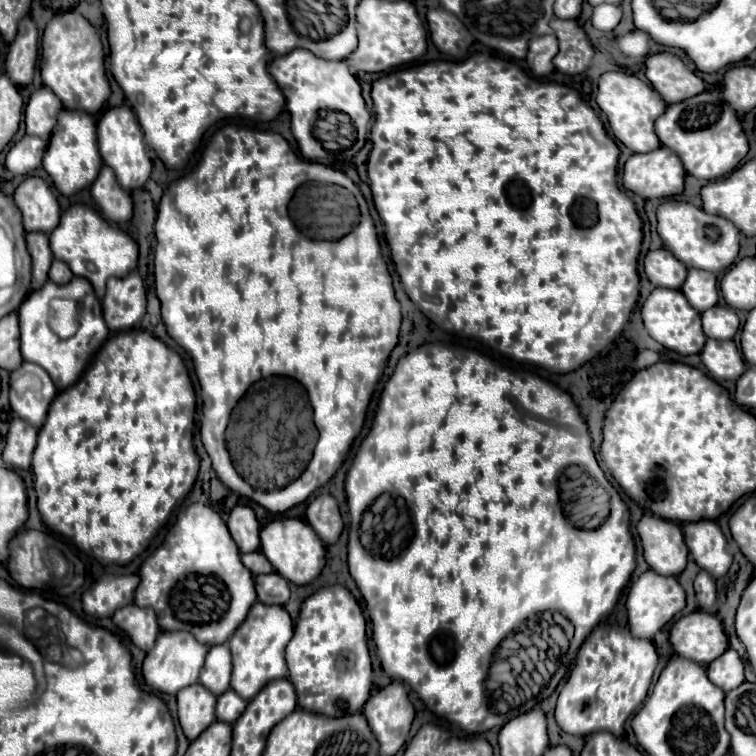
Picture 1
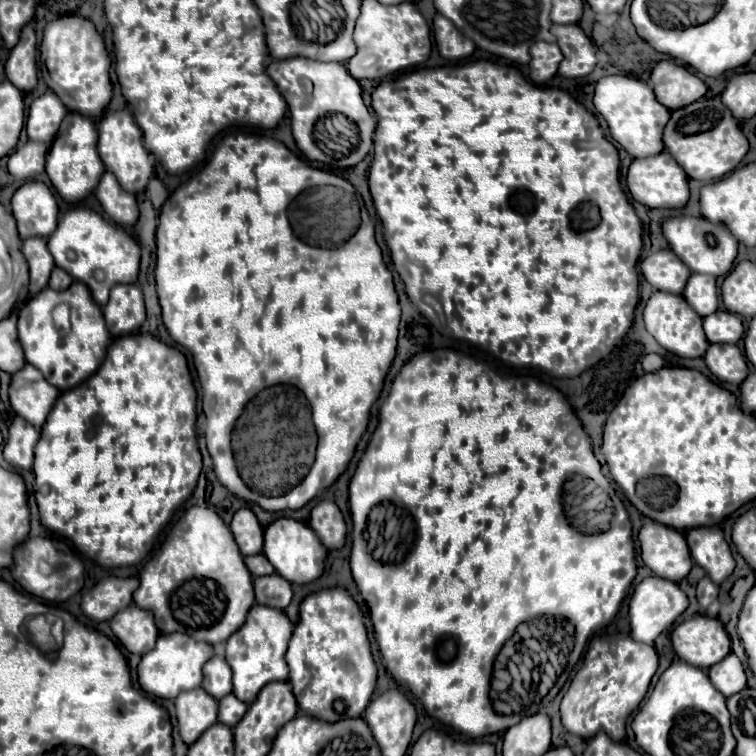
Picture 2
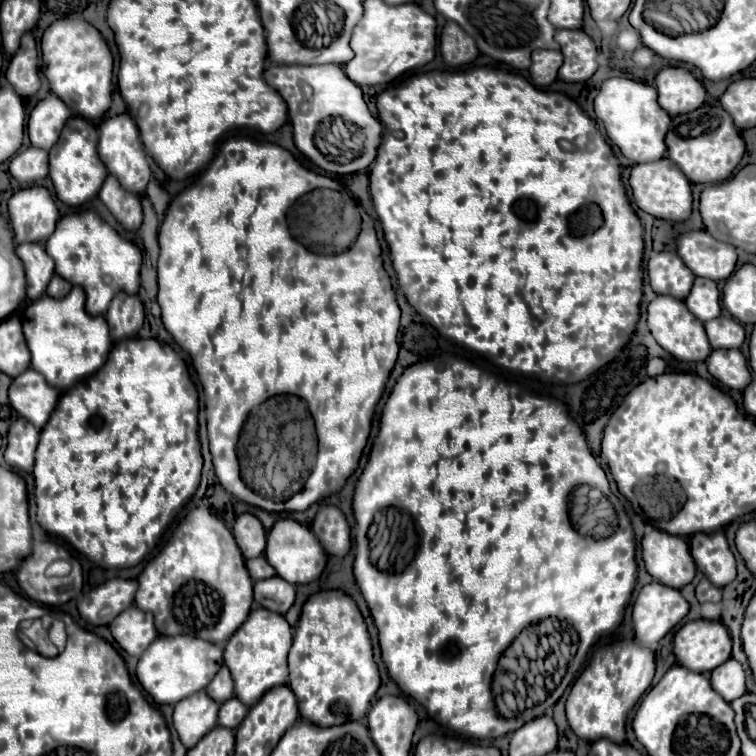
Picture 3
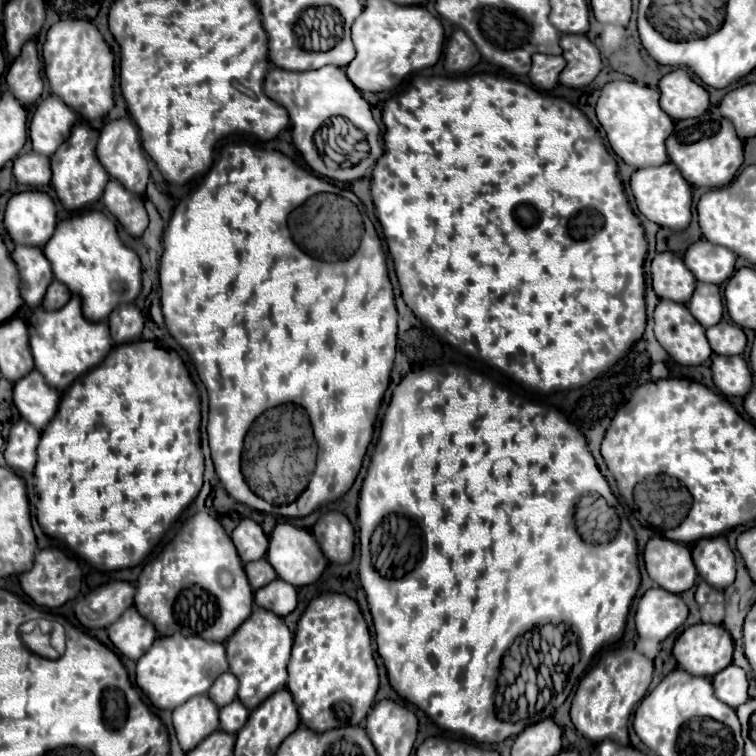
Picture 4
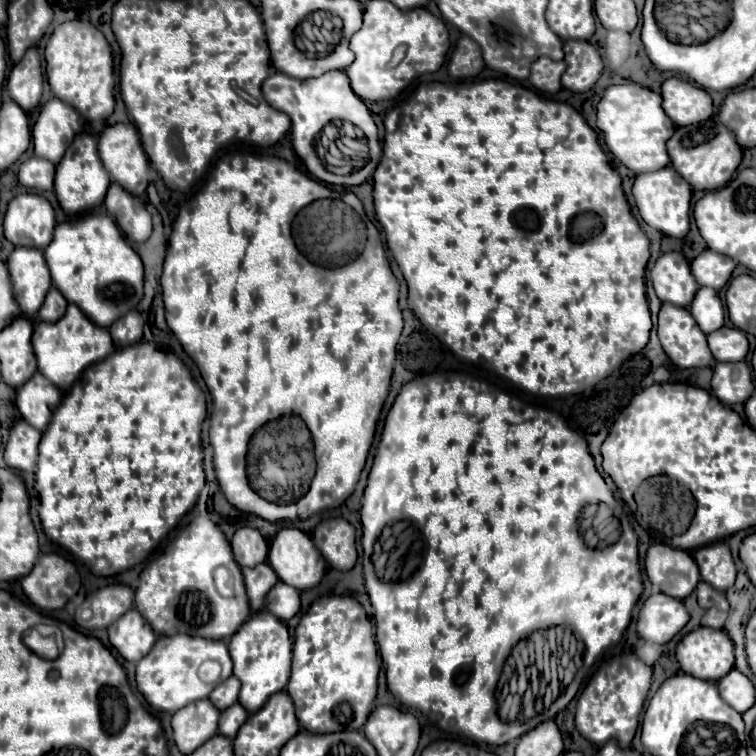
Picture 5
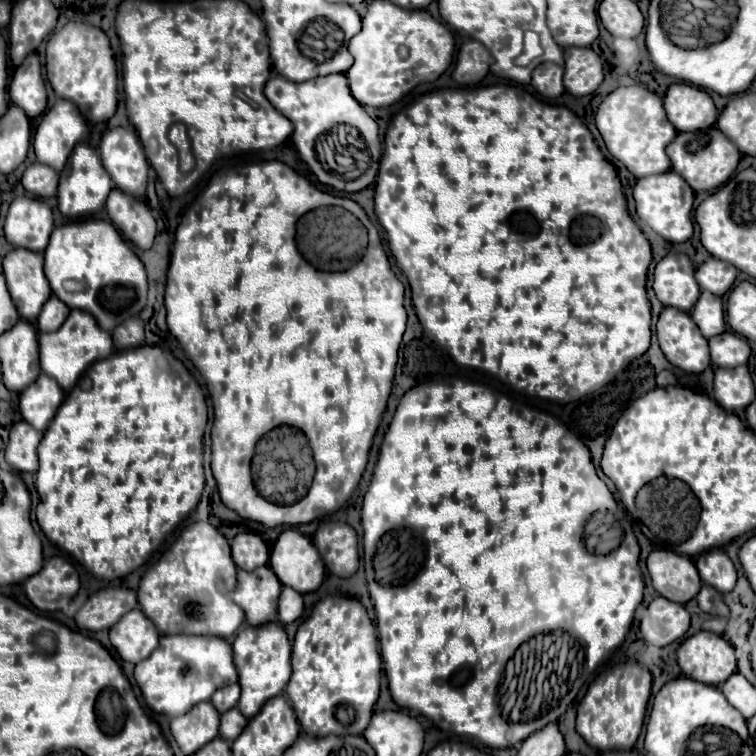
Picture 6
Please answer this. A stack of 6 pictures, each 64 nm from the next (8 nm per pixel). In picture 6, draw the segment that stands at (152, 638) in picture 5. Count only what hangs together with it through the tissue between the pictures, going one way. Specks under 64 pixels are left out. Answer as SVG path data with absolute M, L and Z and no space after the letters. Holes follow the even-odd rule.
M140 608L130 610L124 614L112 628L110 628L110 642L126 662L140 662L152 654L160 638L156 626L140 612Z

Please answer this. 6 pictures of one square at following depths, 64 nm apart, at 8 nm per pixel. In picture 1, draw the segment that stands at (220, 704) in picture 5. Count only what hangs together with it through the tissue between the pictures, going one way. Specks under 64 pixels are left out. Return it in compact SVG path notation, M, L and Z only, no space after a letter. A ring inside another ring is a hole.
M226 644L212 646L206 664L200 672L200 684L208 688L214 696L220 696L220 692L226 692L230 688L230 674L232 674L232 658Z

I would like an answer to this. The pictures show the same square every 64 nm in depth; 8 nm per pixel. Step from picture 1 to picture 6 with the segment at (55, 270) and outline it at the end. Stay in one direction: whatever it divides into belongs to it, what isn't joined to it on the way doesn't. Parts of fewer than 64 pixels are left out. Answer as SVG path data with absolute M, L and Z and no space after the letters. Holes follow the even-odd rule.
M52 296L38 316L38 332L56 332L56 328L60 328L60 324L64 324L64 320L68 318L68 312L70 308L62 300Z

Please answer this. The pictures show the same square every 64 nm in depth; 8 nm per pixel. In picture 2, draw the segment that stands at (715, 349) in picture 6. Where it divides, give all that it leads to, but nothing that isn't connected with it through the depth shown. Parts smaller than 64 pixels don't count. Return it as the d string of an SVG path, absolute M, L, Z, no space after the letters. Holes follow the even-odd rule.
M718 310L704 318L704 332L710 344L738 344L744 334L744 326L740 316L726 310Z

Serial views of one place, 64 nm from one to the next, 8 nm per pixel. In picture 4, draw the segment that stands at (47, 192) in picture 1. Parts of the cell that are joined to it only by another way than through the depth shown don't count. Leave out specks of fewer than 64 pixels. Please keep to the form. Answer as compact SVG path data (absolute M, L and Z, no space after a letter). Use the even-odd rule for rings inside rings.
M26 190L8 200L4 226L14 244L42 248L56 228L56 208L46 192Z

